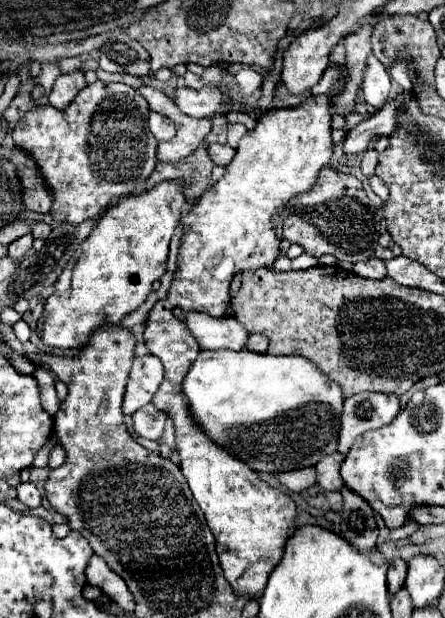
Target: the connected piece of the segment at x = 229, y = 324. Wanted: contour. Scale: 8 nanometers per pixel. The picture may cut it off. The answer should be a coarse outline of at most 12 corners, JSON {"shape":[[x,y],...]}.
{"shape":[[187,314],[201,350],[243,350],[249,332],[235,318]]}

